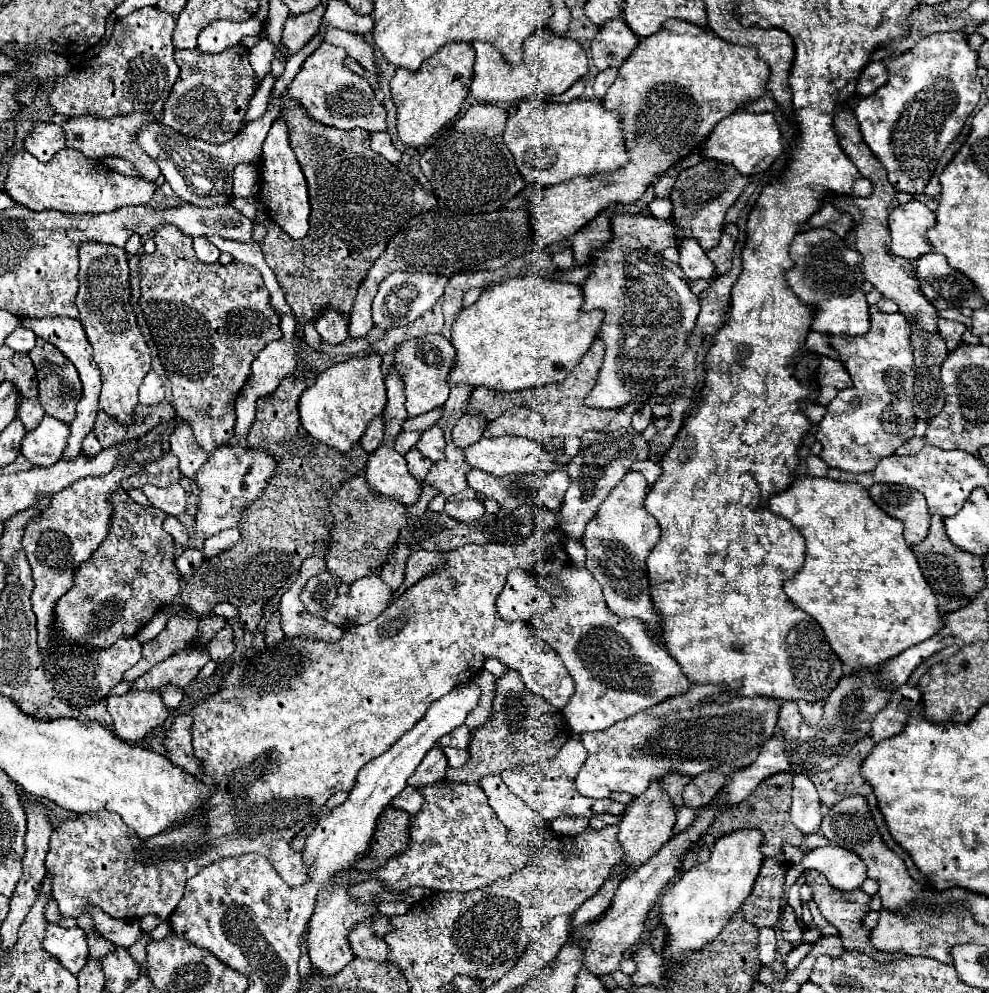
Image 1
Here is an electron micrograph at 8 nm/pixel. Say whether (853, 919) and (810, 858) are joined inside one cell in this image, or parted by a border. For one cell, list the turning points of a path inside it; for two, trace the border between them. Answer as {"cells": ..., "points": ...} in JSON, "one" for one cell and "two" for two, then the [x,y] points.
{"cells":"two","points":[[805,871],[813,869],[824,874],[837,890],[851,892],[851,890],[856,889]]}

